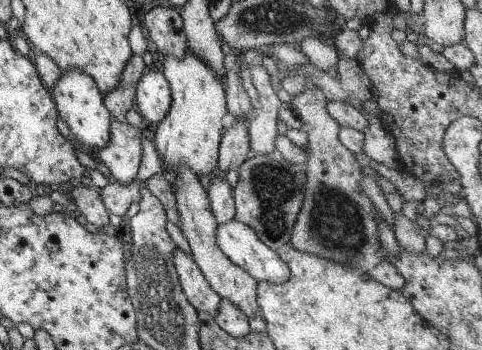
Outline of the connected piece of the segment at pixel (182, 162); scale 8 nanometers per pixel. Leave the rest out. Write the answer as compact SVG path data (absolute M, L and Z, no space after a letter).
M185 52L181 60L172 55L163 58L162 76L168 83L171 103L167 115L155 128L154 148L168 178L183 167L206 182L215 172L218 149L223 134L221 118L227 113L224 88L215 72L193 52Z

